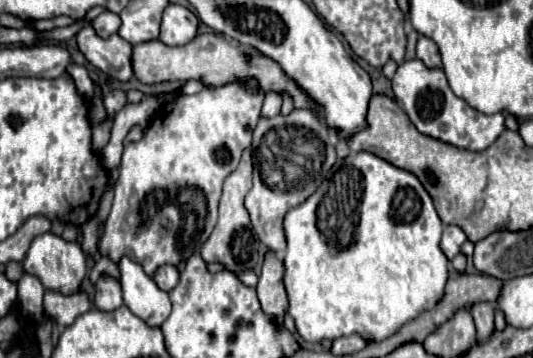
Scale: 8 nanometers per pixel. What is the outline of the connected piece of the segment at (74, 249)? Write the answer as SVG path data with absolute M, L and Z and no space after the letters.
M45 233L45 235L37 235L31 241L31 247L23 259L23 271L29 275L35 275L41 279L41 283L45 285L45 289L51 291L61 291L61 293L75 293L85 277L85 253L81 249L79 243L71 243L65 241L63 237L55 235L55 233Z

